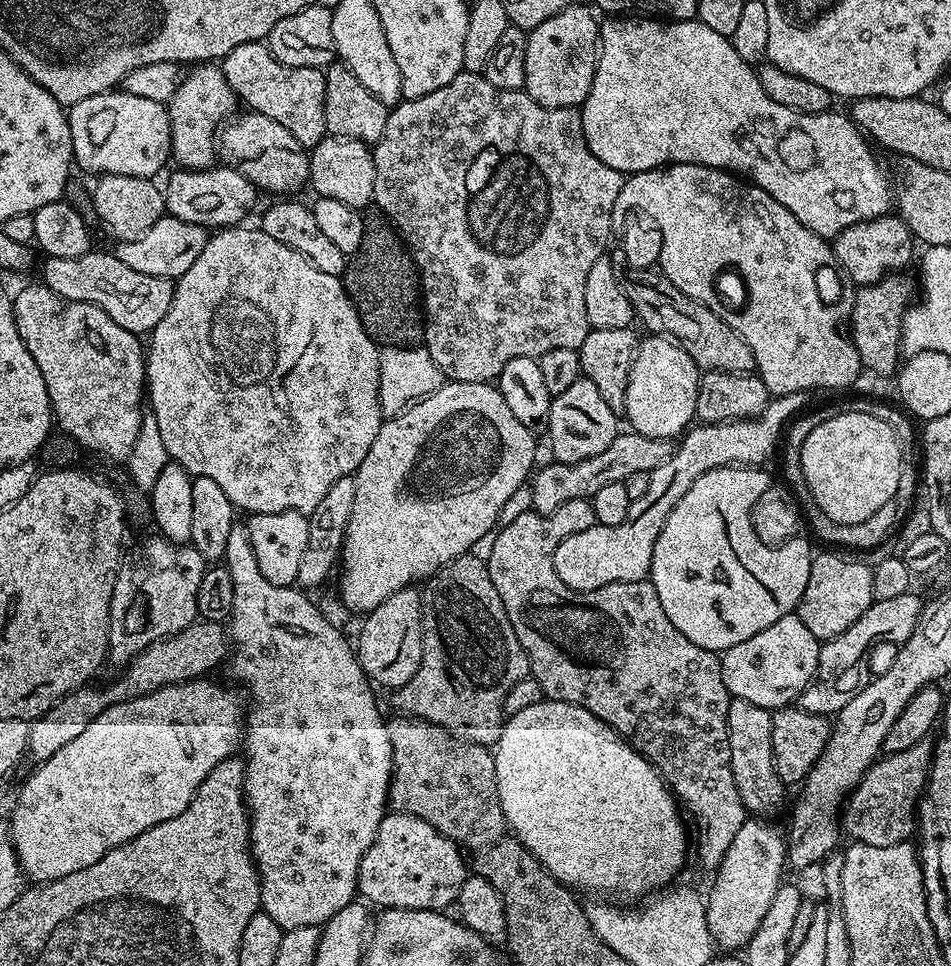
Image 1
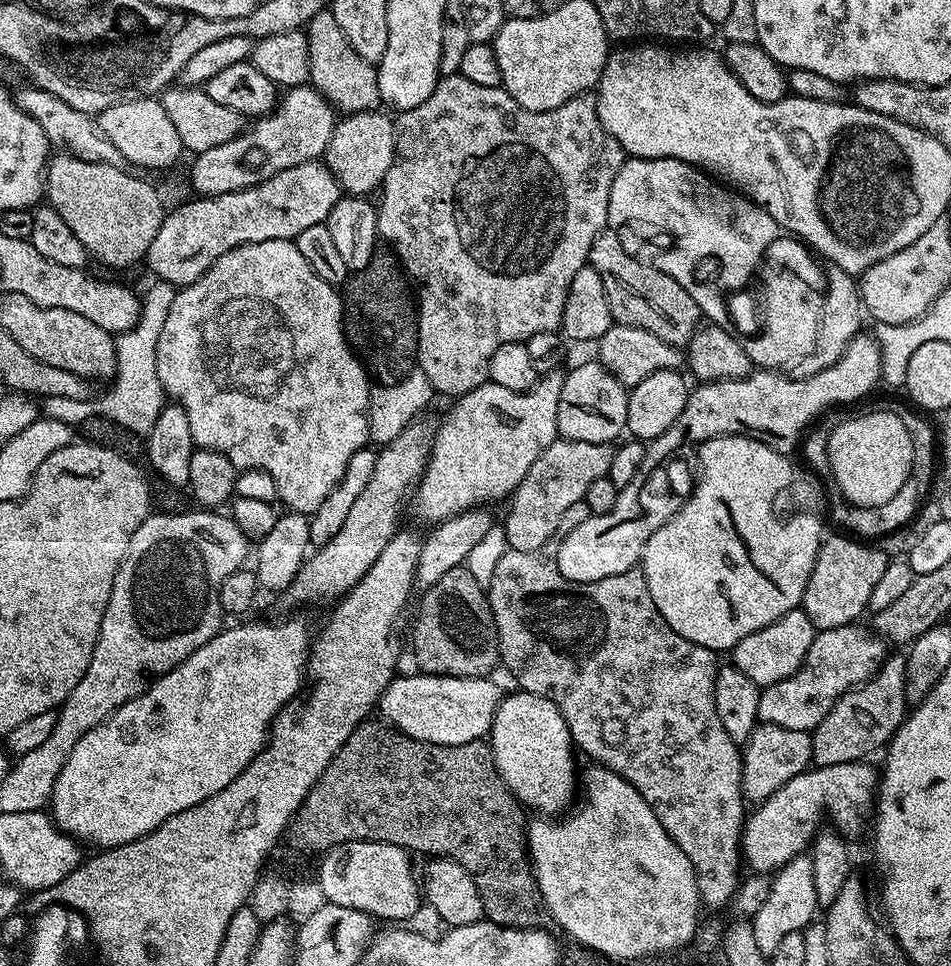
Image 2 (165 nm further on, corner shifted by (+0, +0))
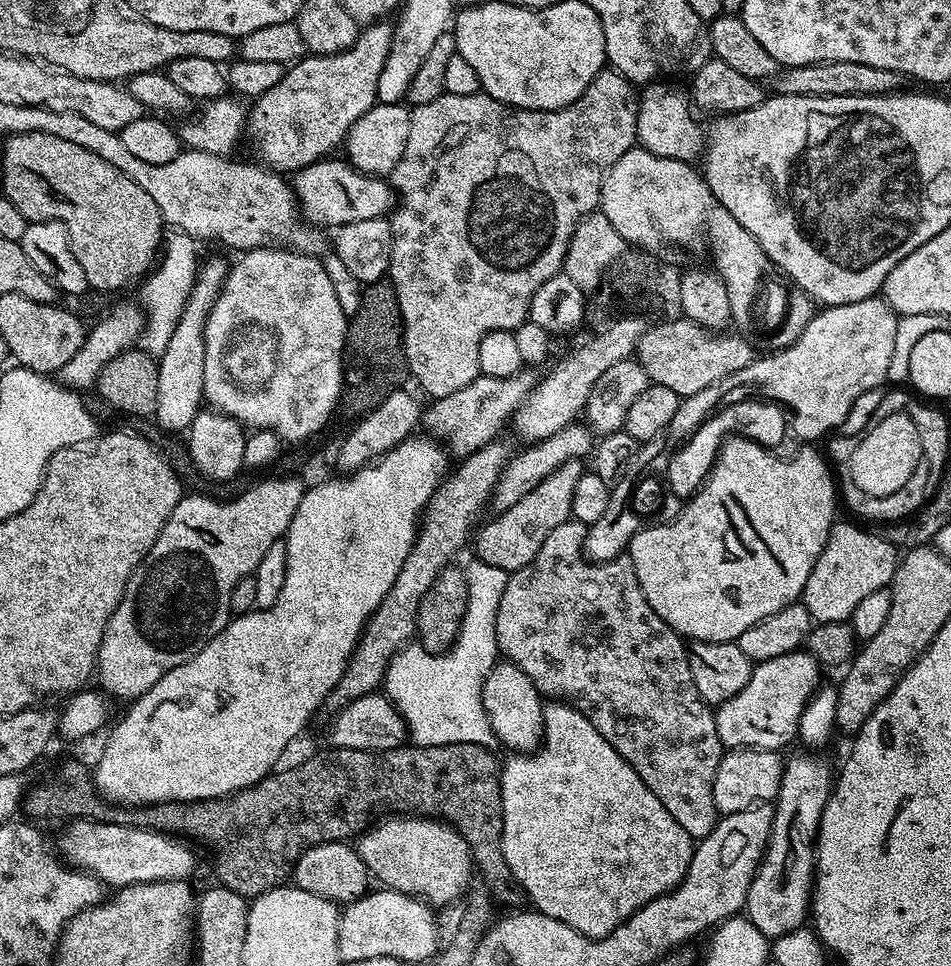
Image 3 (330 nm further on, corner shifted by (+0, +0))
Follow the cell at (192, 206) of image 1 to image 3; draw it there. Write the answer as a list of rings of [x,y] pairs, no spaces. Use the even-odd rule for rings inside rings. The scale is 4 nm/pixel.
[[[388,22],[369,24],[352,48],[337,56],[305,55],[285,71],[274,90],[255,97],[256,105],[246,116],[246,134],[269,169],[292,174],[343,145],[350,126],[378,102],[378,74],[386,66],[393,31]]]

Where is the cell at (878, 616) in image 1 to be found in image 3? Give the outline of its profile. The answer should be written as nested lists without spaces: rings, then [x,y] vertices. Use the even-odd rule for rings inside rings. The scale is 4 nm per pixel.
[[[806,650],[782,654],[782,658],[759,661],[753,667],[750,682],[746,682],[746,686],[742,686],[742,690],[738,690],[738,694],[734,694],[734,698],[722,702],[715,709],[716,730],[721,744],[728,750],[734,748],[784,750],[791,740],[797,739],[796,731],[798,722],[802,718],[802,710],[806,708],[810,698],[822,683],[820,671],[822,671],[821,665]]]

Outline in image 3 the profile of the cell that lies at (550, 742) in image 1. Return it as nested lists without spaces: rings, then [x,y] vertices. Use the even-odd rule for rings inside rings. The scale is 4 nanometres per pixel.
[[[497,662],[488,672],[486,682],[482,686],[482,702],[486,714],[490,718],[490,726],[497,741],[512,748],[513,753],[527,754],[535,752],[540,746],[544,734],[544,705],[541,692],[534,682],[518,670],[511,662]]]

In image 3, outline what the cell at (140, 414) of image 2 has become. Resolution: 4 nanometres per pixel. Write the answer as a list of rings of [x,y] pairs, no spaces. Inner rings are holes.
[[[170,230],[165,233],[159,262],[143,281],[145,284],[140,292],[139,303],[144,313],[144,328],[138,341],[139,351],[148,352],[158,358],[170,343],[170,337],[174,335],[174,326],[178,318],[182,318],[182,310],[190,298],[199,272],[200,257],[196,254],[196,247],[196,238],[185,232]]]

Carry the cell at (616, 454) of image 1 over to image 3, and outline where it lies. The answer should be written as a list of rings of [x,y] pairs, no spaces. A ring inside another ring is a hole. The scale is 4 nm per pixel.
[[[581,461],[566,462],[558,466],[554,474],[542,478],[542,482],[538,482],[538,486],[534,486],[534,490],[530,490],[526,498],[514,502],[510,510],[493,515],[493,520],[484,529],[481,527],[475,533],[475,559],[485,560],[490,566],[498,566],[509,574],[526,566],[526,562],[530,562],[534,554],[538,554],[542,542],[546,542],[546,537],[550,535],[550,530],[562,526],[562,522],[571,517],[574,485],[577,484],[578,478],[584,476],[585,471],[585,465]]]

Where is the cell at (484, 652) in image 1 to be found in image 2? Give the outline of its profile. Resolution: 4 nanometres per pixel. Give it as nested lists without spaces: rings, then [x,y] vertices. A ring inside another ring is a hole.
[[[467,566],[442,574],[434,586],[423,589],[420,609],[412,624],[412,656],[421,673],[430,676],[488,676],[500,664],[498,630],[485,585],[479,584]]]

